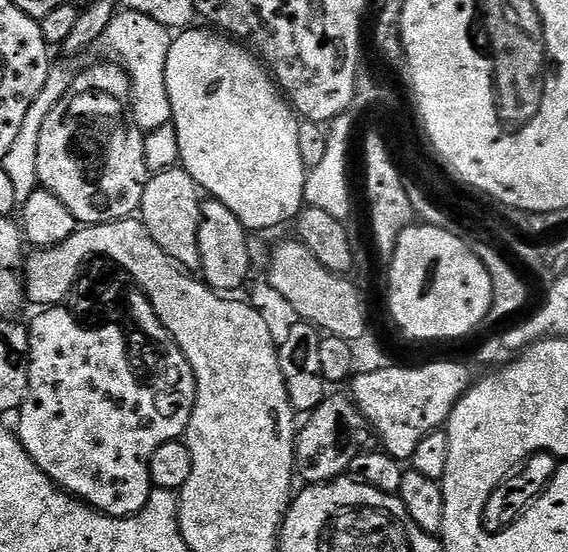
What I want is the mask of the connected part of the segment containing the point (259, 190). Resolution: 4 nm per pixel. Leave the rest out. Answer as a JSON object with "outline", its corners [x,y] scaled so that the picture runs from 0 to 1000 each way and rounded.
{"outline":[[[329,51],[301,74],[296,94],[296,116],[292,118],[292,158],[296,159],[296,181],[303,188],[303,225],[310,232],[310,246],[317,254],[317,301],[329,308],[345,326],[350,346],[363,344],[375,364],[394,370],[415,399],[433,411],[435,418],[475,417],[481,409],[496,409],[502,402],[516,404],[525,393],[525,386],[535,377],[539,362],[539,319],[540,306],[535,290],[528,290],[528,239],[525,225],[526,208],[514,197],[509,183],[489,161],[481,139],[472,132],[467,118],[438,89],[428,87],[417,74],[393,65],[384,58],[363,54],[342,54]]]}

